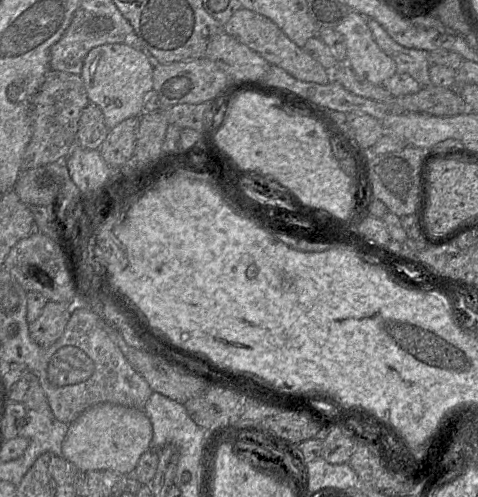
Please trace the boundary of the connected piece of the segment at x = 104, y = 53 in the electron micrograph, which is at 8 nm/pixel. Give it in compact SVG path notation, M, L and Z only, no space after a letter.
M109 43L92 48L84 58L80 73L89 102L96 104L102 111L109 129L129 117L139 117L144 112L147 93L153 89L154 62L144 50L136 50L125 44Z

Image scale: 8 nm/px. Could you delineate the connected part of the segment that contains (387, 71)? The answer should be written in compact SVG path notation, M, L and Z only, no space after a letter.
M351 11L335 28L346 43L346 64L360 77L376 85L397 72L395 61L375 42L367 18Z

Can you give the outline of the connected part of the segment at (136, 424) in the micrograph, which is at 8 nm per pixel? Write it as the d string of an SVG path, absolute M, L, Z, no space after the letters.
M98 403L83 411L68 425L62 456L80 472L113 471L133 474L140 456L151 448L152 424L143 409Z

